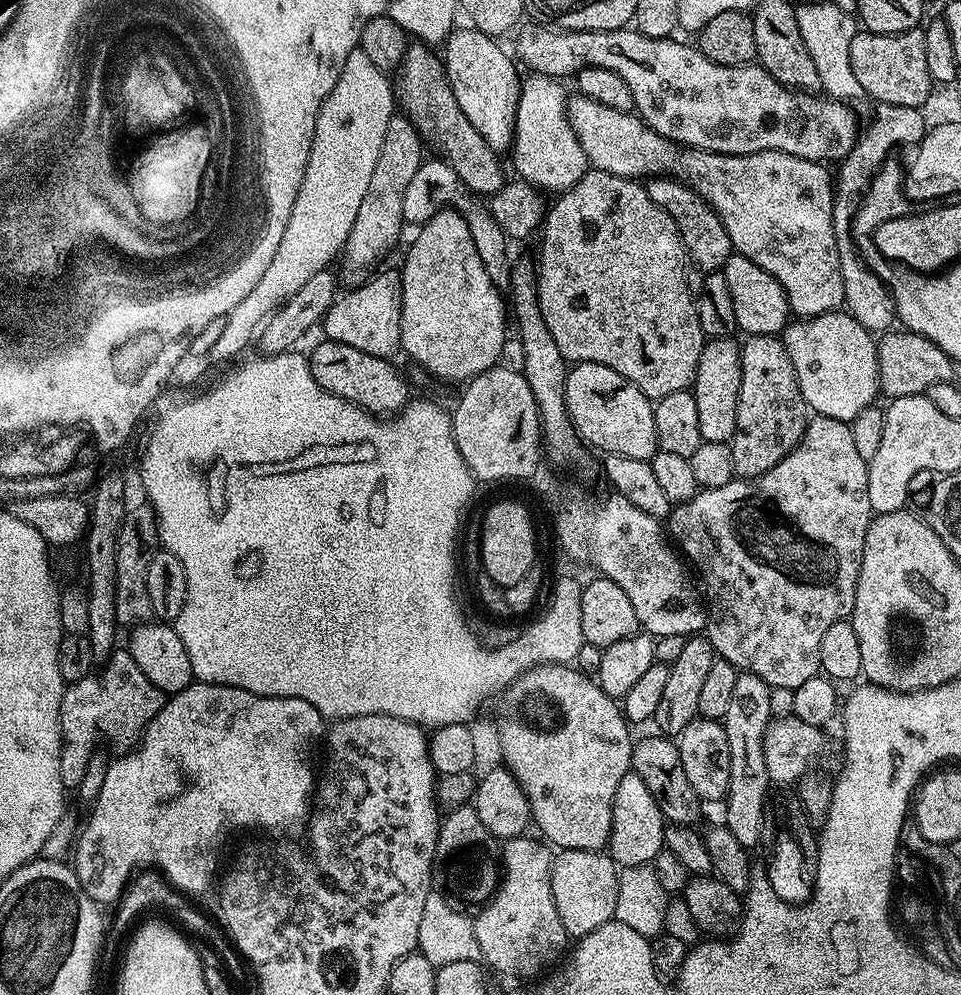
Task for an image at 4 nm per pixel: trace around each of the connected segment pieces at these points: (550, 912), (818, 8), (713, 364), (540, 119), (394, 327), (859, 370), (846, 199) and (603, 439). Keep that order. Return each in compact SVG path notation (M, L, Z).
M525 834L503 845L504 881L496 897L474 916L483 963L504 976L539 977L543 968L551 969L565 955L570 944L568 931L562 926L562 918L558 918L558 910L554 906L553 849L547 843L530 837Z
M835 3L810 4L798 12L798 30L802 30L802 42L810 50L810 58L818 69L818 82L825 97L841 102L853 102L864 96L858 78L850 66L850 48L858 31L858 20L855 15L846 14L837 8Z
M712 338L698 358L698 370L691 394L698 402L698 426L704 442L729 442L736 432L738 394L742 386L741 345L732 338Z
M533 75L521 83L512 154L525 183L542 192L562 194L583 179L590 165L568 118L568 94L557 79Z
M378 280L372 286L365 285L357 289L356 294L345 304L336 302L322 321L324 336L335 340L337 344L354 346L362 354L377 356L383 360L392 360L402 352L402 310L404 290L399 283L392 280Z
M849 311L827 312L789 323L782 339L794 366L798 390L815 415L851 422L862 410L873 407L872 399L880 392L877 341Z
M881 104L875 109L876 121L869 128L863 129L852 153L842 161L838 174L844 177L844 196L834 196L834 207L832 210L832 221L834 222L834 234L836 244L844 244L844 240L852 235L852 215L860 205L860 197L864 194L860 191L860 184L864 184L864 176L868 176L868 168L872 164L883 164L889 159L891 148L899 144L919 145L926 135L924 128L924 116L919 107L901 106L898 104Z
M577 364L569 371L564 383L564 397L568 417L572 419L572 426L576 435L585 445L593 444L600 454L621 456L622 458L638 458L651 460L658 451L656 431L654 430L654 404L648 399L634 382L622 378L618 370L610 370L610 366L601 364Z

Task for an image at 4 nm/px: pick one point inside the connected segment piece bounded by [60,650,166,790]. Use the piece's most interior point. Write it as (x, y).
(127, 701)

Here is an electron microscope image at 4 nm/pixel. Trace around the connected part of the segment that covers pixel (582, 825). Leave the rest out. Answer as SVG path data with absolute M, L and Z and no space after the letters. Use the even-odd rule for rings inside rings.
M541 664L538 668L532 668L529 672L523 672L517 680L508 685L502 699L504 699L504 717L500 720L500 752L504 755L502 764L503 767L514 774L514 778L522 786L522 790L530 802L532 824L535 827L540 827L541 834L539 833L539 835L549 845L555 846L560 850L569 848L570 850L598 852L607 849L610 830L612 829L614 793L618 791L618 782L622 782L622 778L632 767L632 749L634 747L634 736L628 733L630 725L624 719L621 705L613 697L605 694L593 677L587 676L579 668L567 664Z

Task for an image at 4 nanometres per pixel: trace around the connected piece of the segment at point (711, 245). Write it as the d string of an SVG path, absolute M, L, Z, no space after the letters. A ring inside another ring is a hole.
M652 178L647 181L646 187L650 198L654 198L657 206L666 210L666 214L670 214L674 226L678 226L680 241L683 242L687 259L691 261L694 268L696 263L700 274L721 271L724 263L734 255L734 249L730 242L730 234L726 234L726 226L722 226L716 211L694 189L687 188L679 180Z

